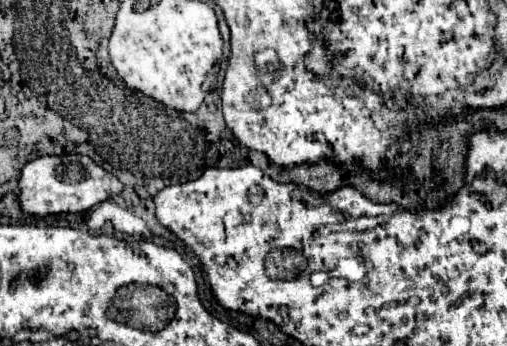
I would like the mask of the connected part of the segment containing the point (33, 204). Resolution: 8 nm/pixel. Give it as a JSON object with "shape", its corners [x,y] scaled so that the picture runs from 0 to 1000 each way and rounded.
{"shape":[[[79,451],[43,486],[39,590],[51,618],[162,618],[181,595],[225,572],[241,555],[245,532],[201,480],[185,474],[174,451]]]}

